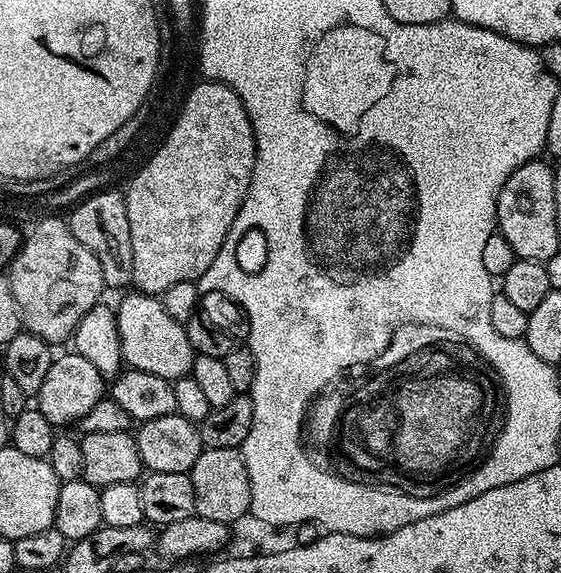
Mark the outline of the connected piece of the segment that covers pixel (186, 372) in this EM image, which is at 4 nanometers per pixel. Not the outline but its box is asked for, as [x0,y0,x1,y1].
[115,292,194,380]

